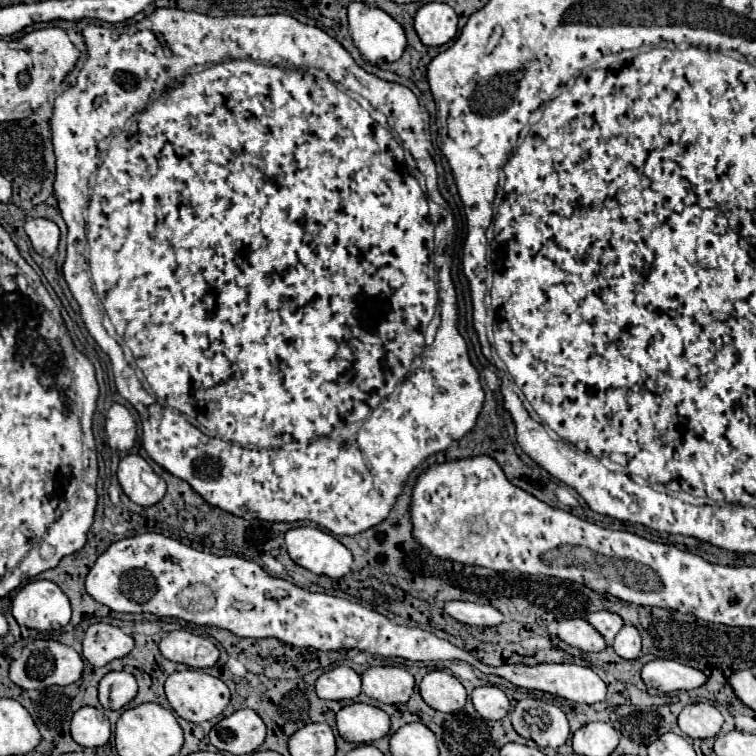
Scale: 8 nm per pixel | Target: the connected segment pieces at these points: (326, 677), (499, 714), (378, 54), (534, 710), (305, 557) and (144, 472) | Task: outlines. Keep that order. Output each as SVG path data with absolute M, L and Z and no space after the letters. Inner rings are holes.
M334 667L326 673L322 673L316 681L316 693L320 699L328 701L342 701L342 699L354 699L360 695L360 675L346 667Z
M484 685L472 691L474 709L484 719L502 719L510 711L510 701L502 689L494 685Z
M350 3L348 29L354 45L370 63L398 61L406 49L402 25L378 7L368 7L366 3Z
M522 699L512 711L512 725L518 735L532 739L540 749L560 747L570 735L564 711L540 699Z
M296 527L286 533L290 559L326 577L344 577L352 569L352 553L330 533L316 527Z
M126 455L118 465L118 481L124 493L138 505L150 507L158 503L166 493L166 483L146 459L140 455Z

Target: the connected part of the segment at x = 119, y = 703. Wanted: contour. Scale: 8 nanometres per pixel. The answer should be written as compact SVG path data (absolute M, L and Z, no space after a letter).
M126 671L106 673L100 681L100 703L106 711L122 709L128 705L138 693L138 683L134 675Z

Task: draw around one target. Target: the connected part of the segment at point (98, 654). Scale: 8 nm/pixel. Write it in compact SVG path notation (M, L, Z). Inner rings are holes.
M94 623L86 629L82 641L84 657L92 665L106 665L112 659L124 657L134 649L134 637L110 623Z

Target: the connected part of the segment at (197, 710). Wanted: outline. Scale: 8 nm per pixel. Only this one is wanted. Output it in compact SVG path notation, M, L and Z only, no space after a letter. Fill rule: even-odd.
M184 669L184 671L172 673L164 683L164 693L166 693L170 707L182 719L192 721L192 723L212 721L212 719L220 717L230 701L230 689L220 679L208 675L206 671L200 671L200 669Z

